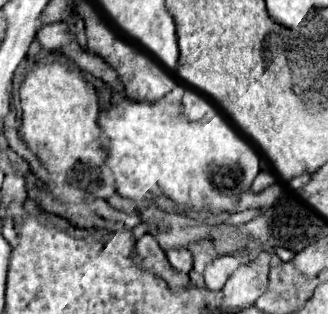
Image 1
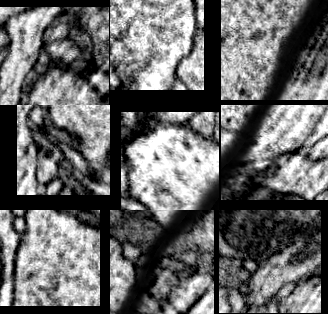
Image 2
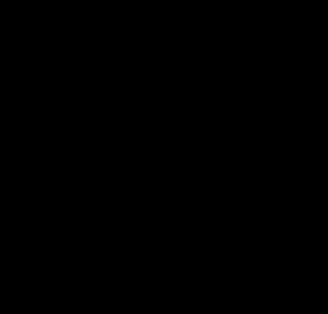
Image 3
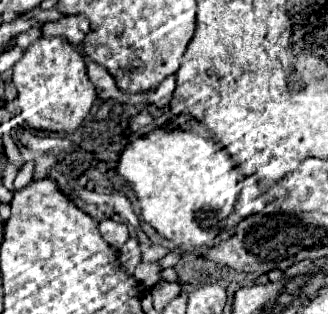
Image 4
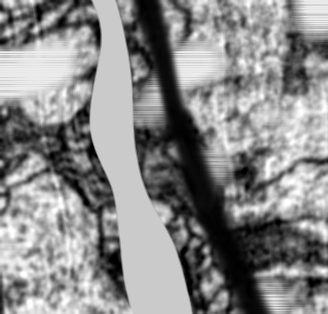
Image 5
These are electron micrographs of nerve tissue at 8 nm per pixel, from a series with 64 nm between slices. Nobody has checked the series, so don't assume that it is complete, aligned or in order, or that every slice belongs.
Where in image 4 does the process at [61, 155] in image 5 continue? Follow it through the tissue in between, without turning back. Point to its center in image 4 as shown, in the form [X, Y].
[43, 165]

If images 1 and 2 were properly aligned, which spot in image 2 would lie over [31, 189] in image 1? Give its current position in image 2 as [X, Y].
[66, 175]

